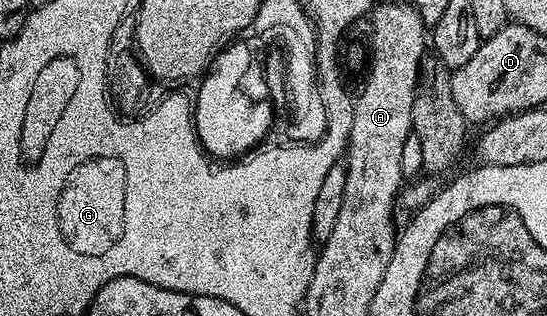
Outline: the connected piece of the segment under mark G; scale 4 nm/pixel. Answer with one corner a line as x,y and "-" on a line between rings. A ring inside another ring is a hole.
96,152
76,162
59,186
55,200
56,230
59,241
76,256
101,255
126,234
130,215
125,208
125,167
117,155

